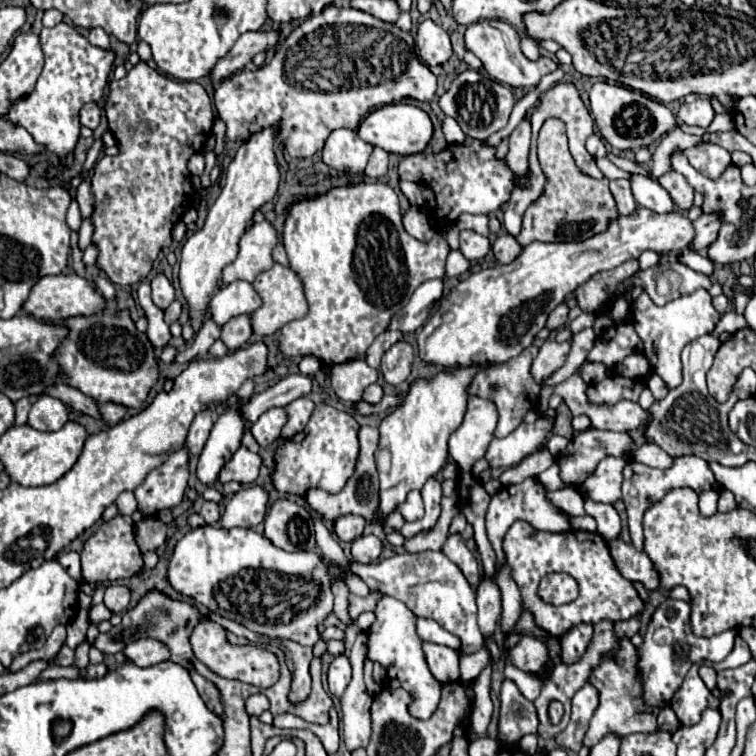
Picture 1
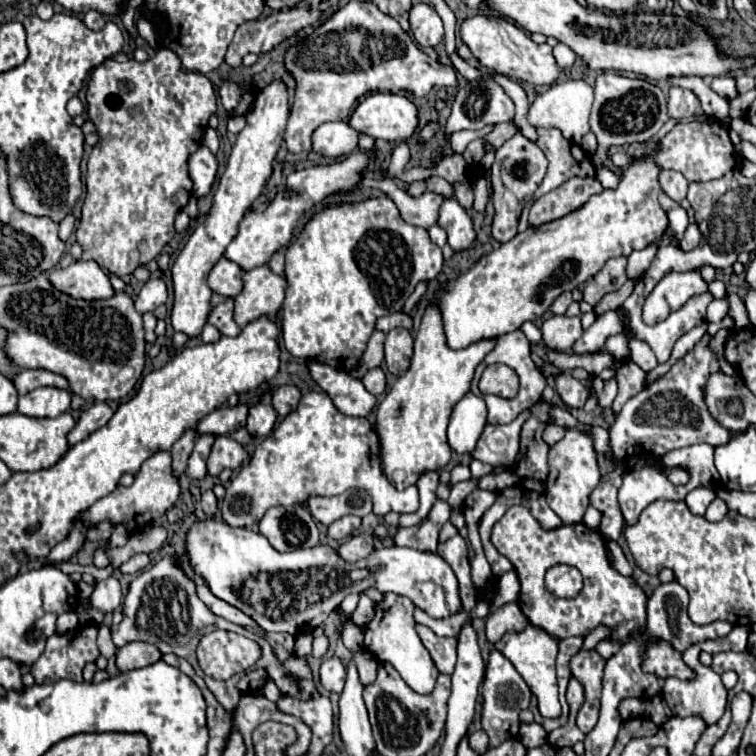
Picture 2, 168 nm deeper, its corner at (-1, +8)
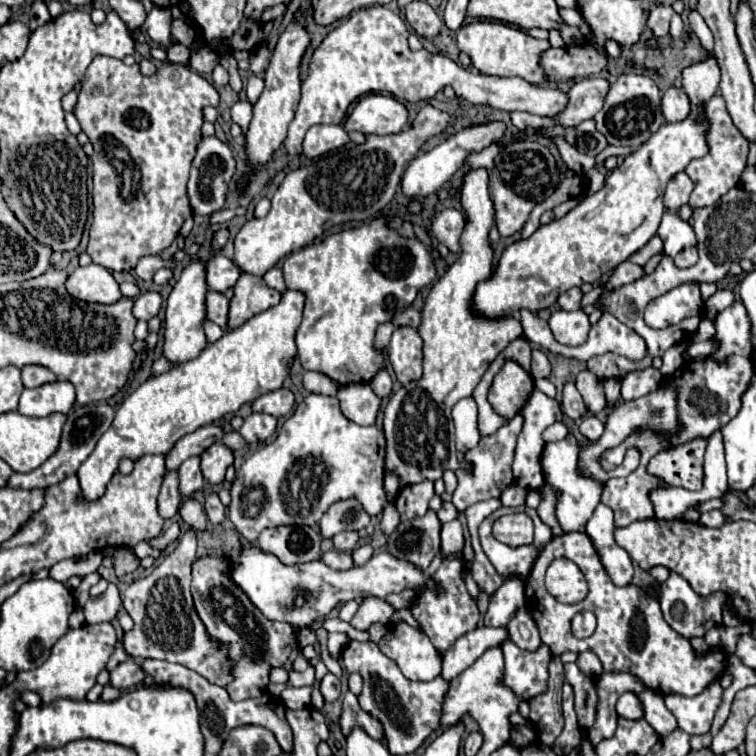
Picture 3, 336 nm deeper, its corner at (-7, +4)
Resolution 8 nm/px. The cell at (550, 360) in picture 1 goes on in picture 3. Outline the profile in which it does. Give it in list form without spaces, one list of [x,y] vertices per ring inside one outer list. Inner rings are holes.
[[[557,309],[549,319],[549,327],[551,327],[553,337],[563,345],[581,345],[581,343],[585,343],[587,333],[591,329],[589,319],[581,309],[577,309],[577,311]]]

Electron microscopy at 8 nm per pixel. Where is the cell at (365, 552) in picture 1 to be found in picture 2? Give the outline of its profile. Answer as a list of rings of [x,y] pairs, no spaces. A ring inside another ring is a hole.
[[[359,533],[359,535],[353,535],[347,541],[343,541],[337,551],[345,561],[359,561],[359,559],[369,557],[375,551],[375,539],[373,539],[373,535]]]

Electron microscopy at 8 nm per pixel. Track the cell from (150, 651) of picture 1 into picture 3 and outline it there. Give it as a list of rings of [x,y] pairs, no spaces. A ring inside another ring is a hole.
[[[127,659],[125,663],[121,663],[115,671],[111,671],[111,679],[109,683],[113,687],[117,687],[119,691],[125,691],[129,687],[141,685],[143,683],[143,673],[141,673],[141,665],[135,659]]]

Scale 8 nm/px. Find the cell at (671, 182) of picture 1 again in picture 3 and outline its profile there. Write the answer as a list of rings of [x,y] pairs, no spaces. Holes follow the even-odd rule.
[[[677,173],[665,189],[665,195],[663,195],[665,209],[677,211],[681,205],[685,205],[689,201],[691,191],[693,191],[693,181],[689,179],[689,175],[687,173]]]

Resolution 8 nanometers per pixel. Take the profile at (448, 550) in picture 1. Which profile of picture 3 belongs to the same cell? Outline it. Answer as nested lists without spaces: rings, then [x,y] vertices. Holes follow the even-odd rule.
[[[461,559],[443,561],[441,567],[437,569],[437,573],[433,575],[435,589],[427,589],[427,591],[419,593],[411,605],[411,613],[417,619],[421,631],[431,639],[431,643],[435,645],[435,649],[439,653],[445,653],[461,635],[475,629],[477,621],[479,621],[477,603],[467,593],[461,573],[463,573]]]

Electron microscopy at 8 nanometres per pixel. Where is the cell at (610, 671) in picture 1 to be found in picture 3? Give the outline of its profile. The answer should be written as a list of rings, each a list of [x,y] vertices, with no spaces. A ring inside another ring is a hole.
[[[565,663],[565,681],[573,687],[575,693],[575,713],[579,719],[579,727],[587,731],[589,725],[593,725],[595,721],[595,705],[597,705],[595,681],[583,675],[575,663]]]

